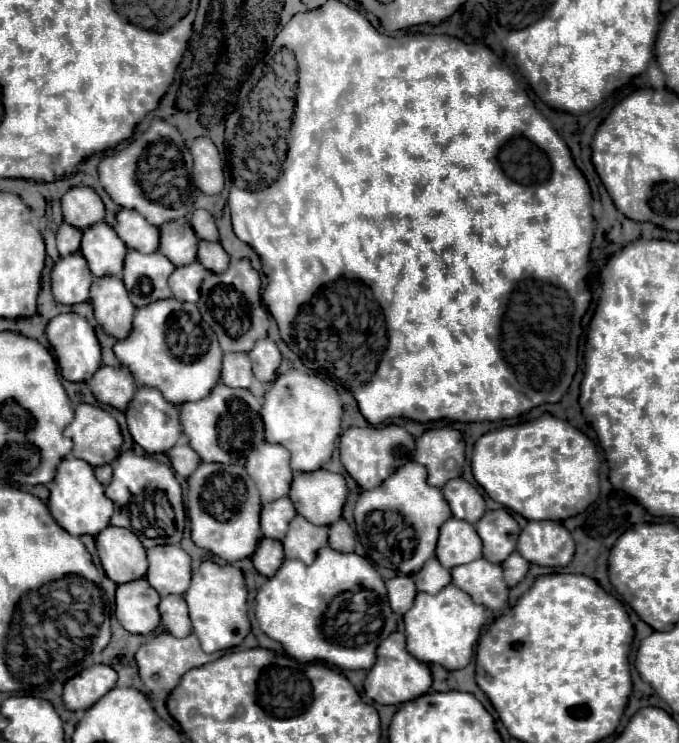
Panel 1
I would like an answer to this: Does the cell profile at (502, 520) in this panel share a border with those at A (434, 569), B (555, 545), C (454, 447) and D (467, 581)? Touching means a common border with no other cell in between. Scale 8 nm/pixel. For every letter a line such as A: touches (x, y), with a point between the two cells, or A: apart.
A: apart
B: touches (517, 537)
C: apart
D: touches (491, 561)

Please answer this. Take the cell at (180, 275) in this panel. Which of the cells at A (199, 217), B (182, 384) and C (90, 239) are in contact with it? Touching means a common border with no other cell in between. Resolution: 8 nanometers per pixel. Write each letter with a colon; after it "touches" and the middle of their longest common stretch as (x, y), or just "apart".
A: apart
B: touches (184, 301)
C: apart

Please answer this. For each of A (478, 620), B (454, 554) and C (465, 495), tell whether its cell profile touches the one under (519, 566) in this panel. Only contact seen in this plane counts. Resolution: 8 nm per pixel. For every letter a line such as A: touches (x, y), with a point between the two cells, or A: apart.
A: apart
B: apart
C: apart

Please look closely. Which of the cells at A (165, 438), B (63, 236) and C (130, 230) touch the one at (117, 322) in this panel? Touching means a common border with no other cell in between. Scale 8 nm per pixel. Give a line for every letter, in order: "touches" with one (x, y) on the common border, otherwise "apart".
A: apart
B: apart
C: apart

